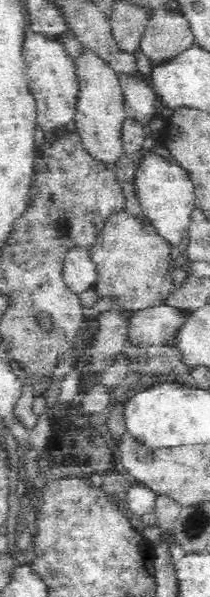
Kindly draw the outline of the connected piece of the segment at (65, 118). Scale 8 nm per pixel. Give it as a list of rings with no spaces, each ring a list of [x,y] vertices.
[[[25,27],[25,38],[21,46],[21,56],[25,63],[25,75],[28,88],[36,105],[35,126],[44,132],[65,127],[74,120],[75,103],[77,103],[77,80],[74,75],[73,59],[67,55],[65,47],[56,39],[41,33],[35,33]]]

